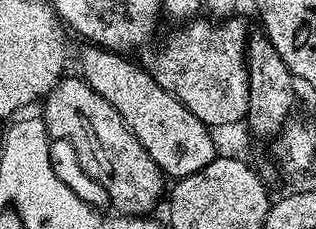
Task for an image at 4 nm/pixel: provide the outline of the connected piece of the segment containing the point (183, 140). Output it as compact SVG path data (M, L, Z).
M85 45L81 51L80 78L89 84L99 97L103 97L123 117L129 131L147 149L157 167L170 180L185 179L195 175L218 158L212 141L212 130L195 113L191 113L172 91L162 87L150 72L136 67L132 58L107 51L96 45Z

